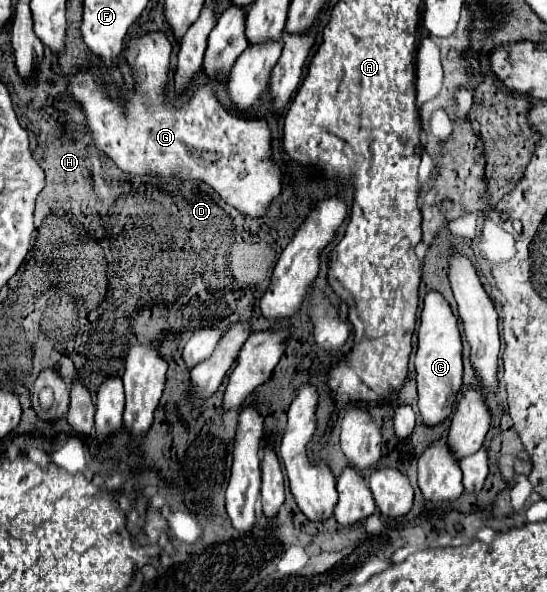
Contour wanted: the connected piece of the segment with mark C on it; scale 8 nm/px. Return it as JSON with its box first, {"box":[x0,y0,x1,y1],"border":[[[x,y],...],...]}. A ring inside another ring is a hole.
{"box":[416,290,462,426],"border":[[[430,290],[424,298],[424,308],[418,326],[418,352],[416,352],[416,382],[418,382],[418,408],[424,424],[436,426],[450,412],[462,386],[462,340],[458,320],[452,314],[446,298]]]}

